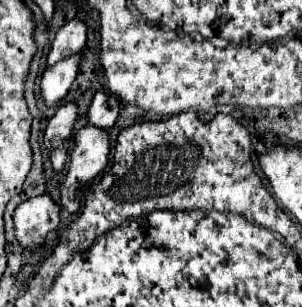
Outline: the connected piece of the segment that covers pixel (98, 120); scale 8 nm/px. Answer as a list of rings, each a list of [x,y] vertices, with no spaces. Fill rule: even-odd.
[[[96,92],[92,104],[88,106],[88,112],[86,112],[86,122],[94,128],[100,128],[100,130],[108,130],[110,126],[114,126],[118,118],[118,102],[112,102],[108,98],[106,92]]]

